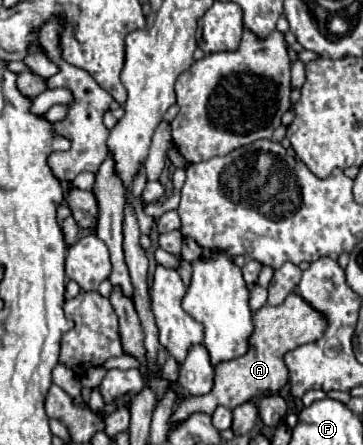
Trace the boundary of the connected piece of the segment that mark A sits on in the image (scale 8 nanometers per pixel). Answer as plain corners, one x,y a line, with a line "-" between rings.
297,293
287,295
287,299
277,307
263,305
253,315
253,323
255,323
255,331
249,339
249,351
243,357
237,357
233,361
217,365
215,367
213,391
207,393
207,395
201,395
201,397
189,395
183,401
179,401
179,405
175,407
175,411
171,415
171,423
179,423
179,421
187,419
191,413
197,413
197,411
203,411
203,413
211,415
217,405
233,409
237,405
243,405
243,403
251,401
253,397
257,397
259,393
265,393
265,391
281,391
285,387
285,383
289,381
289,371
285,367
283,355
287,351
293,351
297,347
305,345
305,343
313,343
313,341
321,339
323,331
327,329
325,315
315,311

